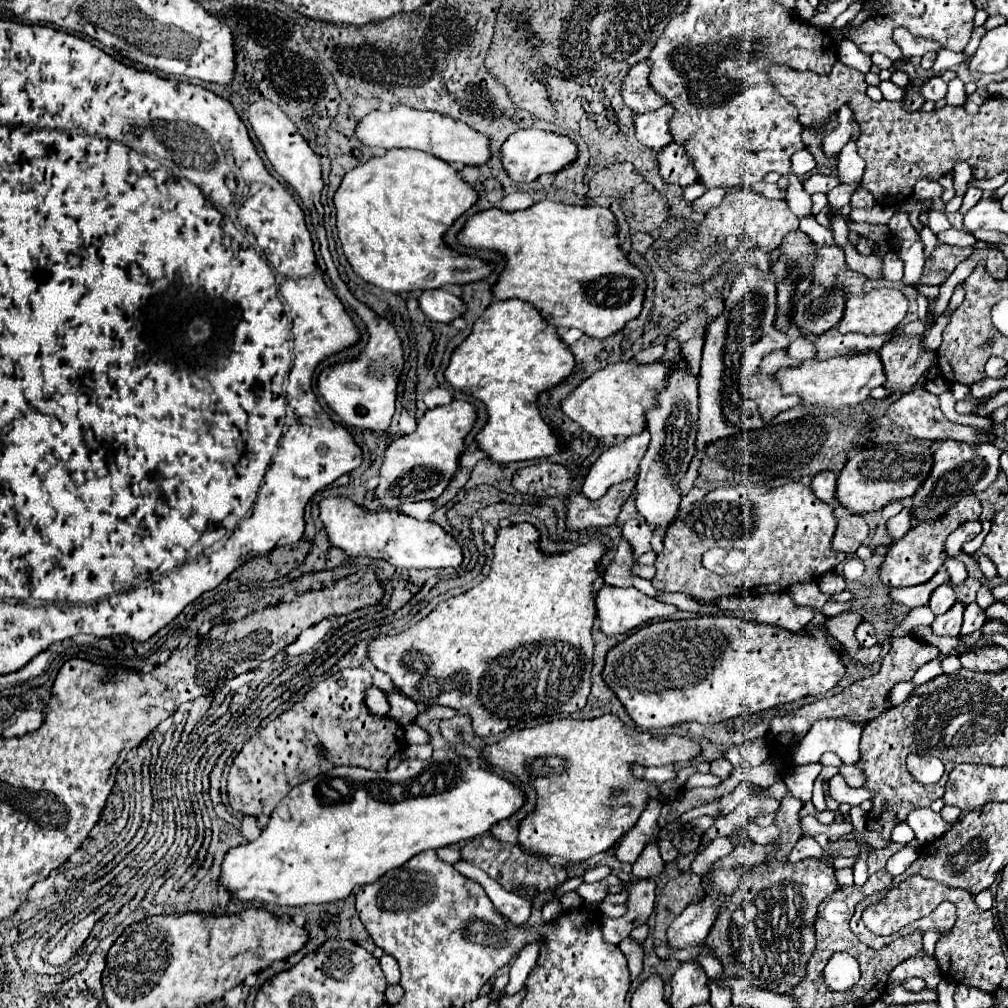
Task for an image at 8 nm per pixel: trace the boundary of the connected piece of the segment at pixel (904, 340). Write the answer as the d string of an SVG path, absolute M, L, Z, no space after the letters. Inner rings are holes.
M900 333L900 337L892 337L878 355L888 377L884 389L888 389L890 395L908 393L922 373L937 360L936 353L920 349L920 337L908 337L904 333Z

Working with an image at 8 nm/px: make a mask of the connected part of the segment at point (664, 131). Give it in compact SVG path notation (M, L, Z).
M664 105L656 111L636 115L634 117L636 139L640 143L652 147L654 151L660 151L662 147L666 147L672 141L672 133L670 133L670 127L668 127L668 119L672 119L672 115L674 115L672 105Z

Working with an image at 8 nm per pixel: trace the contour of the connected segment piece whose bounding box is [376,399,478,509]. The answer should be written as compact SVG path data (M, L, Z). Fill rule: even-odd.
M452 401L442 407L434 407L424 413L412 435L404 435L386 449L386 459L380 469L380 485L376 497L382 507L394 509L408 501L436 499L444 493L460 467L464 451L464 439L472 431L478 419L478 411L468 401Z

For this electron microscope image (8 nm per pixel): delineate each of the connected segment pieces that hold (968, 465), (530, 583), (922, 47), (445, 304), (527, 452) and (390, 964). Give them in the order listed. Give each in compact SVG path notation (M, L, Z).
M944 441L936 453L934 453L934 469L932 477L922 485L920 493L912 497L912 511L922 519L932 519L938 517L940 513L946 513L960 497L984 491L990 483L996 481L1000 473L1000 449L996 445L968 445L968 443L958 443L958 441Z
M532 523L498 529L488 577L472 591L446 599L404 633L374 639L368 647L370 661L376 669L388 673L394 685L418 705L466 709L480 737L498 735L518 723L580 711L592 687L592 625L596 617L592 585L600 577L604 555L606 547L602 541L588 541L572 551L546 555L540 549L540 531Z
M896 29L894 31L894 41L900 45L902 55L904 57L922 57L928 51L938 53L942 49L942 45L934 39L922 39L922 37L914 37L912 33L908 33L906 29Z
M446 289L424 291L418 301L420 301L422 311L432 321L438 321L438 323L452 323L454 319L458 319L466 313L466 303L458 295L454 295Z
M494 301L476 321L472 335L454 351L446 369L446 379L458 391L478 397L488 407L488 423L476 435L482 451L496 463L532 461L564 451L556 435L538 411L538 395L570 377L576 361L568 345L560 339L540 311L528 301Z
M384 955L384 957L380 959L380 965L382 965L382 971L384 971L384 975L386 975L388 985L396 985L396 983L400 983L400 969L398 969L394 957Z

